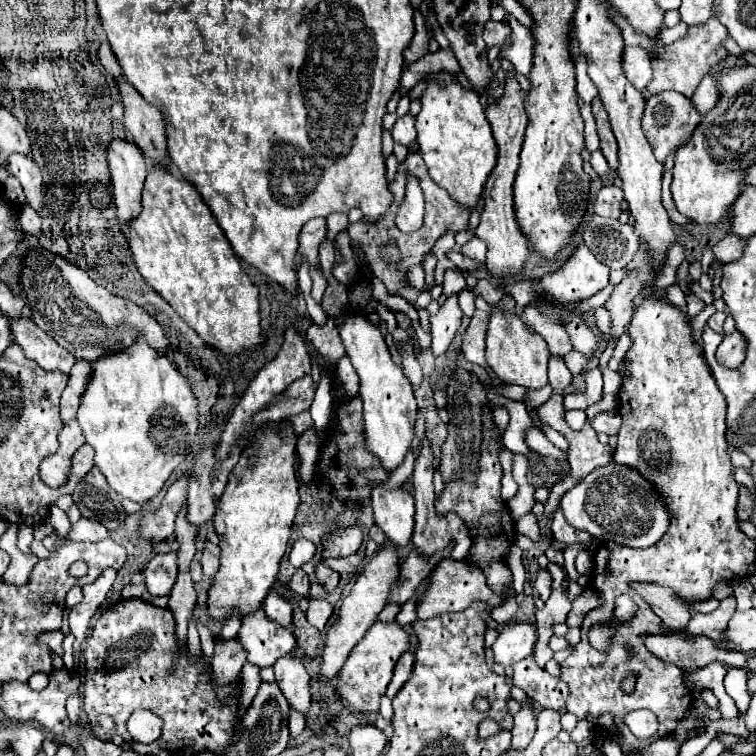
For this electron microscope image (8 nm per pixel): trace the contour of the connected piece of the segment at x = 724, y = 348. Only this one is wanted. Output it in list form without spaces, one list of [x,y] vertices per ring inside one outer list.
[[[733,332],[729,336],[723,336],[723,342],[717,348],[717,360],[725,368],[737,368],[745,360],[745,338],[741,338],[741,332]]]

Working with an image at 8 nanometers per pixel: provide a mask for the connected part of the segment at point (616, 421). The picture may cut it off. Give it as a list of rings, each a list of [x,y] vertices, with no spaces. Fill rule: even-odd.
[[[609,410],[603,414],[597,414],[591,420],[591,426],[597,430],[597,434],[604,433],[613,436],[619,433],[619,426],[621,426],[621,416],[617,410]]]

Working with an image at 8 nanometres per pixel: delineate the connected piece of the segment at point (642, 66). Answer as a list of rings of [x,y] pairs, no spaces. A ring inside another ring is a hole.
[[[627,46],[623,54],[623,72],[627,80],[645,92],[645,86],[651,80],[651,58],[649,52],[639,48],[639,46]]]

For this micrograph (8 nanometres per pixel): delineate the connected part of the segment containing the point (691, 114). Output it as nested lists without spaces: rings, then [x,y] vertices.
[[[663,92],[663,94],[647,98],[647,106],[645,106],[645,114],[643,114],[643,132],[653,148],[655,158],[659,162],[665,162],[667,154],[677,144],[685,144],[689,140],[689,136],[693,134],[695,126],[701,120],[703,120],[703,116],[699,116],[699,112],[693,108],[691,100],[687,100],[685,96],[681,96],[677,92]]]

